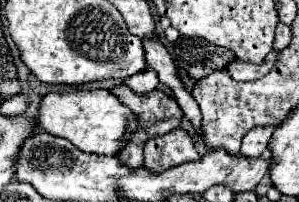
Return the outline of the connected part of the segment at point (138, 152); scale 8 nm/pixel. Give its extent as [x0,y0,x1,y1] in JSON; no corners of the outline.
[110,84,182,168]

